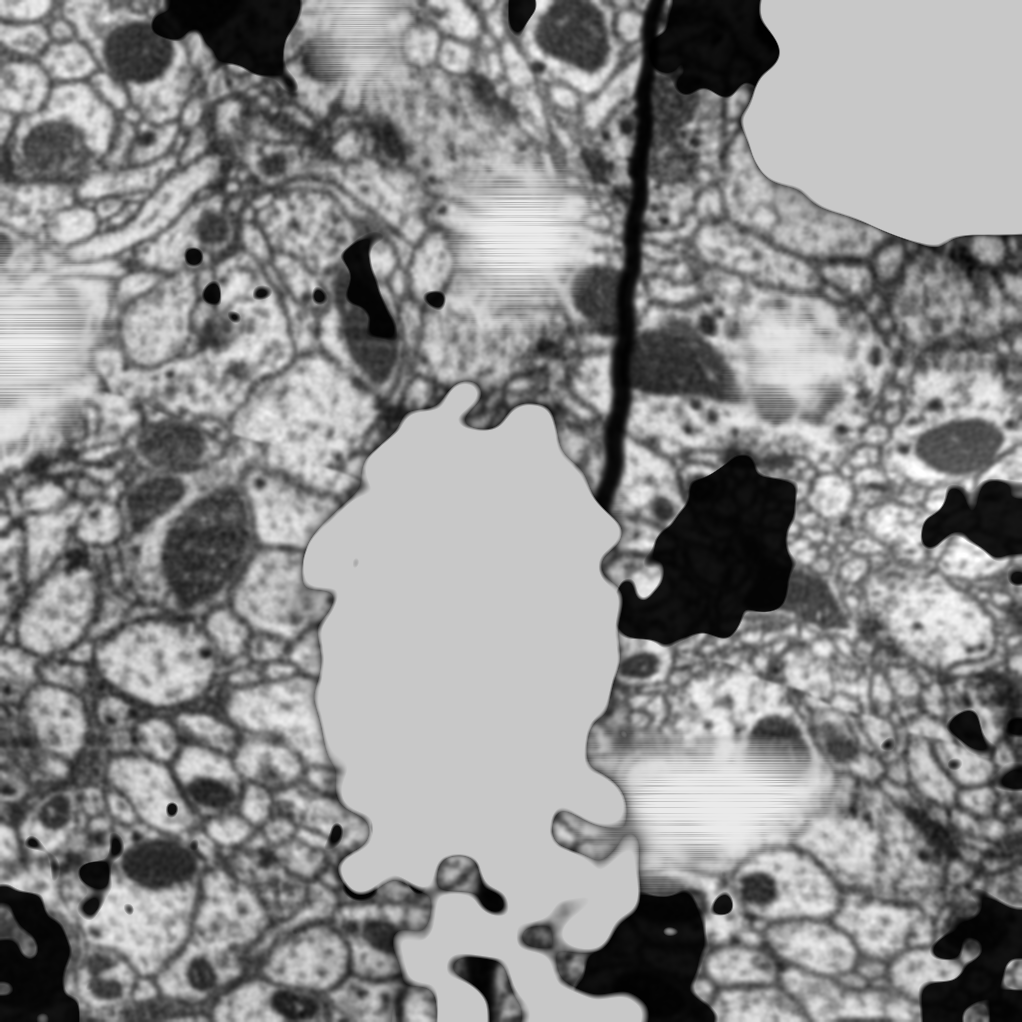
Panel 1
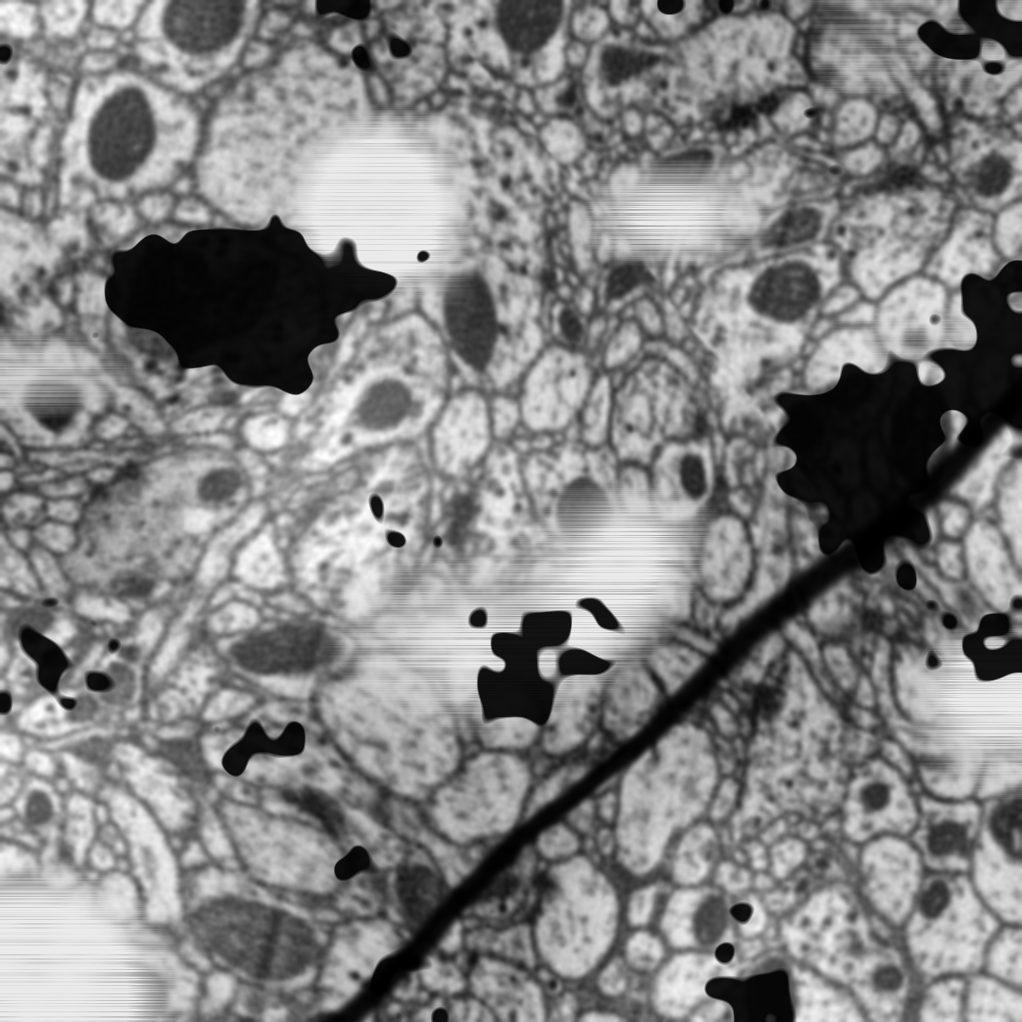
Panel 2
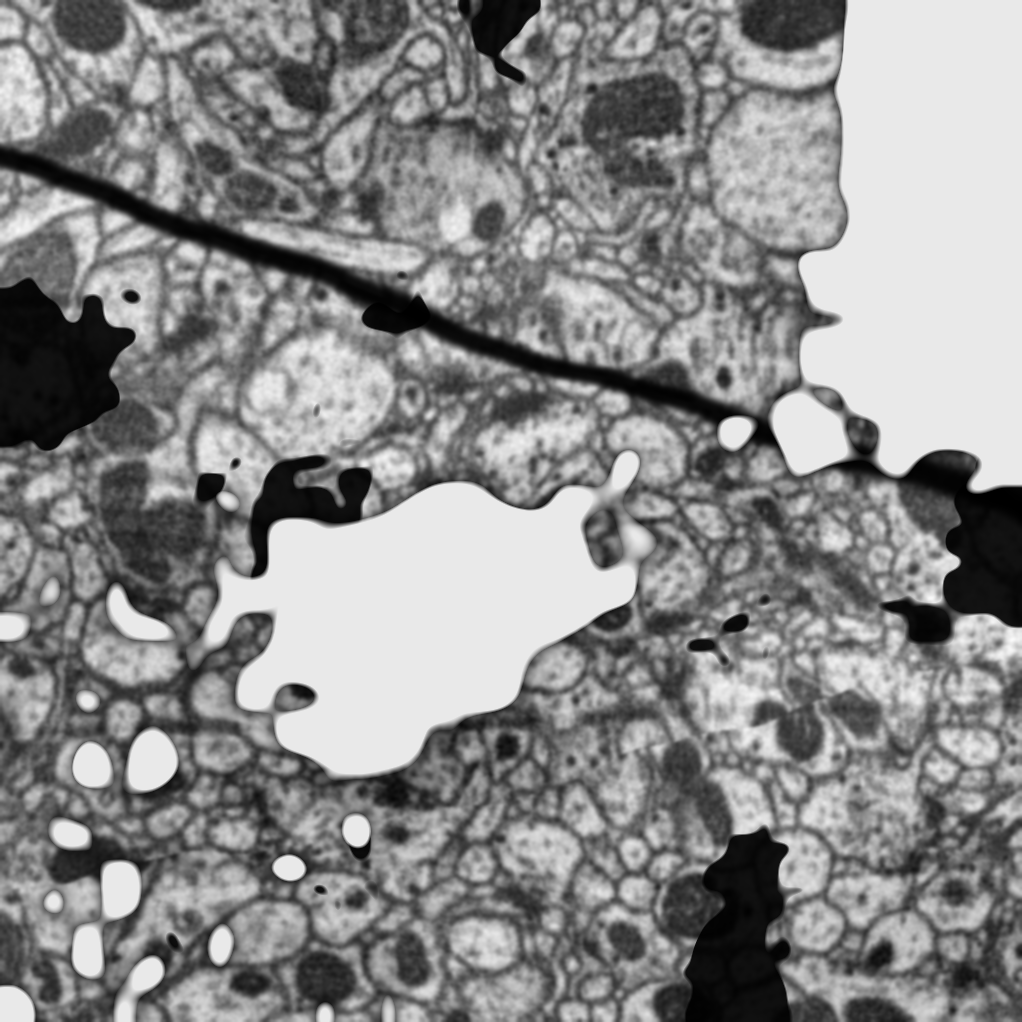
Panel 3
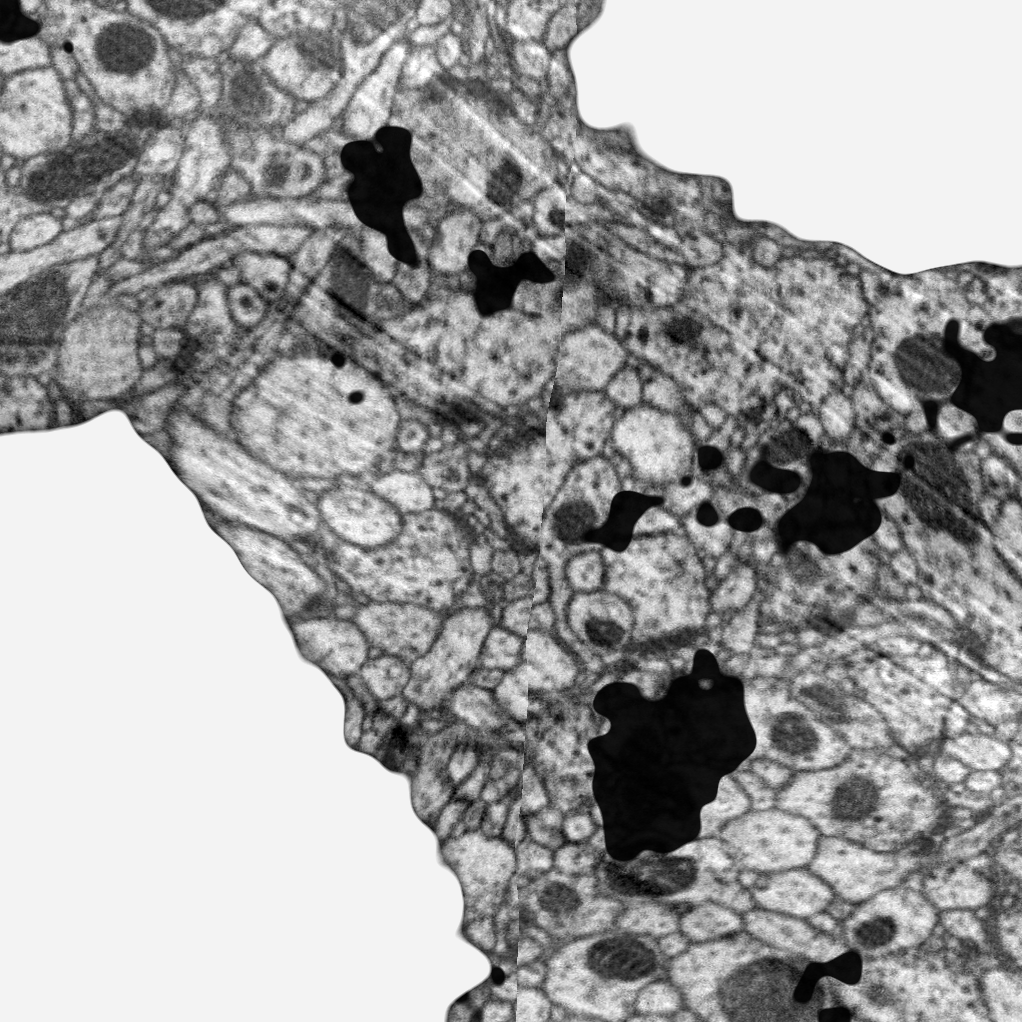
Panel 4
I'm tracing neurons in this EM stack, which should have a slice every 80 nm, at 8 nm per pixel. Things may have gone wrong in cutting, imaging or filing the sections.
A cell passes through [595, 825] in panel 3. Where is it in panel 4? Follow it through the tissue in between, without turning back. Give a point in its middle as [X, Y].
[529, 797]

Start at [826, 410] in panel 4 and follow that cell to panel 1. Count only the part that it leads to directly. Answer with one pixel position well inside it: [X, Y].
[832, 497]

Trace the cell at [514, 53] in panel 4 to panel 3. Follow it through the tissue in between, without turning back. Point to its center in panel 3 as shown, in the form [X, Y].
[521, 99]

